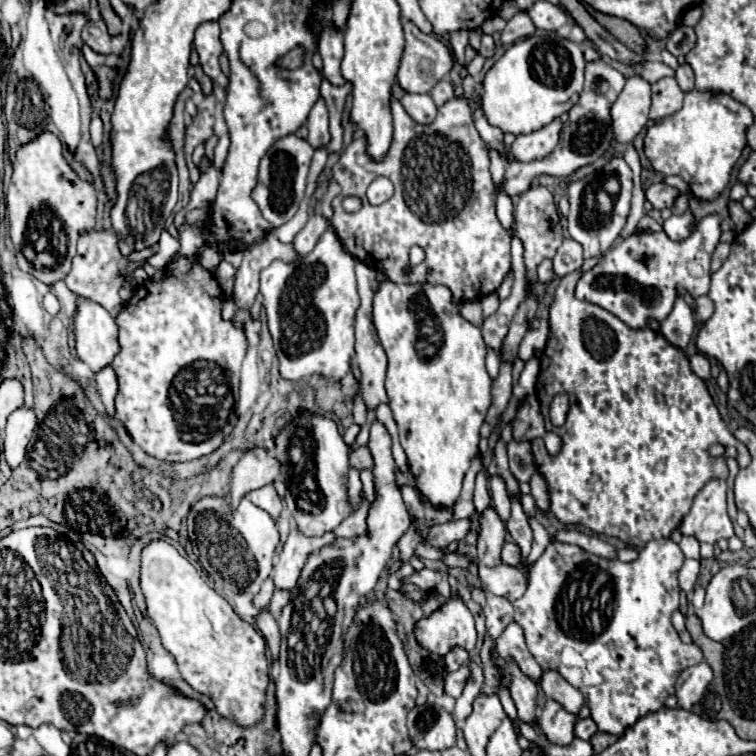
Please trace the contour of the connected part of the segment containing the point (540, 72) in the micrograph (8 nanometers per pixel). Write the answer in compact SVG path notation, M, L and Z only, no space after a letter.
M554 33L532 35L508 47L484 77L482 109L490 125L502 133L528 135L568 113L580 99L584 83L584 53L570 39Z

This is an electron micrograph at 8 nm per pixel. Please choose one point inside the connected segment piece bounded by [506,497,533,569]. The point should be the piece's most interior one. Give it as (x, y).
(518, 526)

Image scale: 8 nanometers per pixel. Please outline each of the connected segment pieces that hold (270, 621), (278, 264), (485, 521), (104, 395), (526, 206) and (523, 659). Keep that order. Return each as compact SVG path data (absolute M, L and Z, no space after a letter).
M262 611L258 615L258 619L256 619L256 627L260 629L260 633L266 639L266 645L270 649L272 661L276 661L278 659L278 649L280 649L280 629L278 629L276 619L268 611Z
M326 229L310 255L298 263L276 259L260 273L260 293L266 297L268 329L280 359L284 379L320 373L342 379L350 371L354 351L354 315L360 305L354 277L356 259L344 251L336 231Z
M488 509L480 517L480 537L478 537L478 565L498 567L502 563L500 553L504 545L506 527L494 509Z
M106 367L102 369L100 373L96 373L96 385L98 385L98 391L100 391L100 399L106 407L106 413L110 417L114 417L114 397L118 393L118 381L116 381L116 373L112 367Z
M534 185L530 187L526 193L522 193L518 197L516 203L516 213L514 213L514 225L512 225L512 233L514 237L518 237L524 245L524 265L526 265L526 281L528 285L536 283L536 269L544 259L552 259L556 249L562 245L564 241L564 231L560 225L560 213L558 207L554 203L552 193L542 187L542 185Z
M512 621L512 623L504 629L504 633L498 637L496 649L498 649L498 653L502 655L504 661L514 659L514 661L520 665L522 673L524 673L526 677L530 677L532 681L538 683L538 679L540 679L540 675L542 675L542 669L540 669L540 665L536 663L536 659L532 657L532 653L528 651L526 639L524 639L524 631L522 631L522 627L520 627L516 621Z

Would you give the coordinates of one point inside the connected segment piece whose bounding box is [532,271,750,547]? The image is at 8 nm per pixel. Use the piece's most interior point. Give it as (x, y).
(634, 454)

